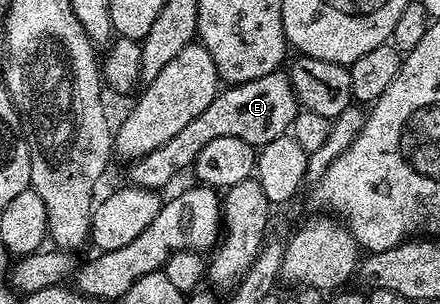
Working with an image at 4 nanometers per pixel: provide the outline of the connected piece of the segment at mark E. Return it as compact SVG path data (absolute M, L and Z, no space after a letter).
M278 70L267 74L263 78L255 78L251 82L230 84L218 91L217 97L199 114L199 118L191 118L171 142L163 142L146 156L132 161L129 167L130 185L139 188L161 190L164 184L169 184L176 178L177 172L192 169L199 158L199 150L207 146L215 138L243 138L243 142L260 146L271 142L275 138L286 135L299 111L297 94L293 83L284 71Z

